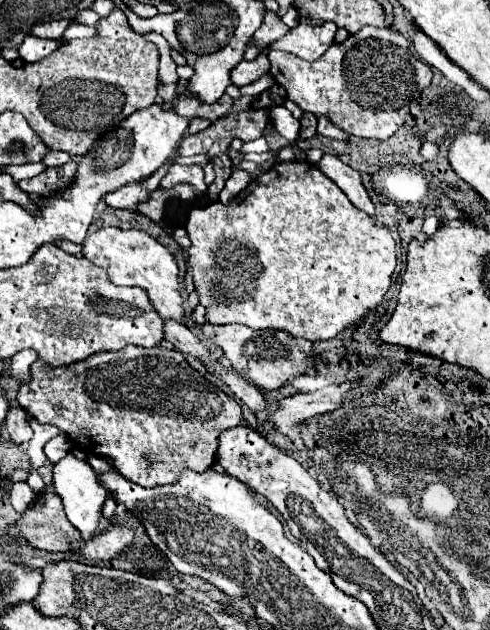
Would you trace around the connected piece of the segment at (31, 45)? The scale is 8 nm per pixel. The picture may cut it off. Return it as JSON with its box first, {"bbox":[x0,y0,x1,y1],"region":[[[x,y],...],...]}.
{"bbox":[19,36,59,64],"region":[[[29,36],[29,38],[25,38],[25,42],[21,42],[19,56],[21,56],[21,60],[25,64],[33,64],[33,62],[43,60],[51,52],[55,52],[57,48],[59,48],[57,46],[57,40],[43,40],[43,38]]]}

